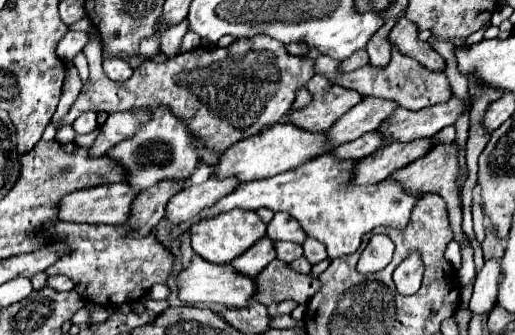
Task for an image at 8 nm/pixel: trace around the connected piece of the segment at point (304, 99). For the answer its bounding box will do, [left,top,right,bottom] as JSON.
[288,87,312,113]

